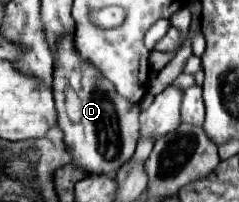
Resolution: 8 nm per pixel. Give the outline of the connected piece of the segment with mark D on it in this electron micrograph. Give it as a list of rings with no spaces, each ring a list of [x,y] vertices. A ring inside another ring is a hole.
[[[71,33],[59,37],[55,47],[53,95],[59,111],[59,127],[65,133],[63,141],[71,151],[73,163],[87,173],[115,173],[135,153],[141,109],[123,99],[93,63],[81,59]]]

